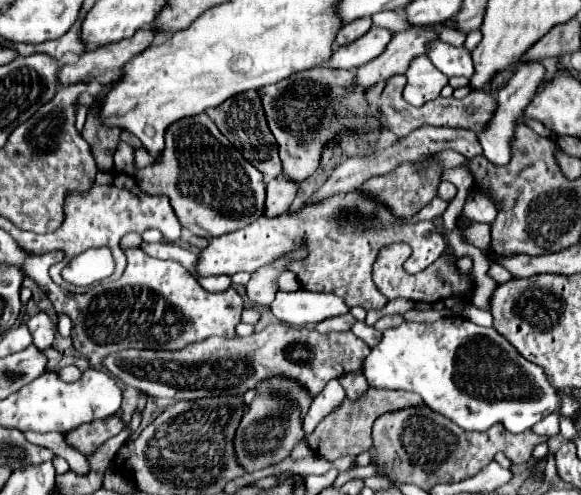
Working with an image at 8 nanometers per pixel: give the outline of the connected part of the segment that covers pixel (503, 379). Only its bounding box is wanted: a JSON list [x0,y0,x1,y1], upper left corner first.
[363,315,561,433]

